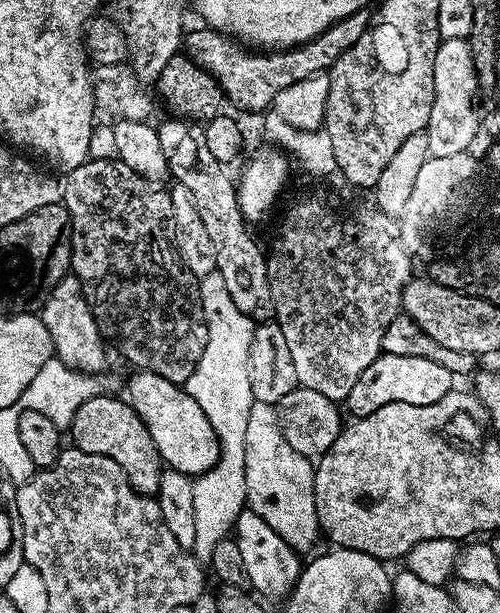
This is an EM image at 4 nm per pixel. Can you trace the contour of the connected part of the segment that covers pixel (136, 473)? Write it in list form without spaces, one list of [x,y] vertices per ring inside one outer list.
[[[108,394],[86,400],[86,404],[74,412],[70,433],[76,441],[73,442],[75,449],[114,460],[122,472],[126,472],[128,482],[138,493],[156,495],[165,467],[160,461],[158,448],[154,448],[154,440],[150,440],[150,432],[146,432],[146,424],[142,424],[138,412],[134,412],[123,397]]]

